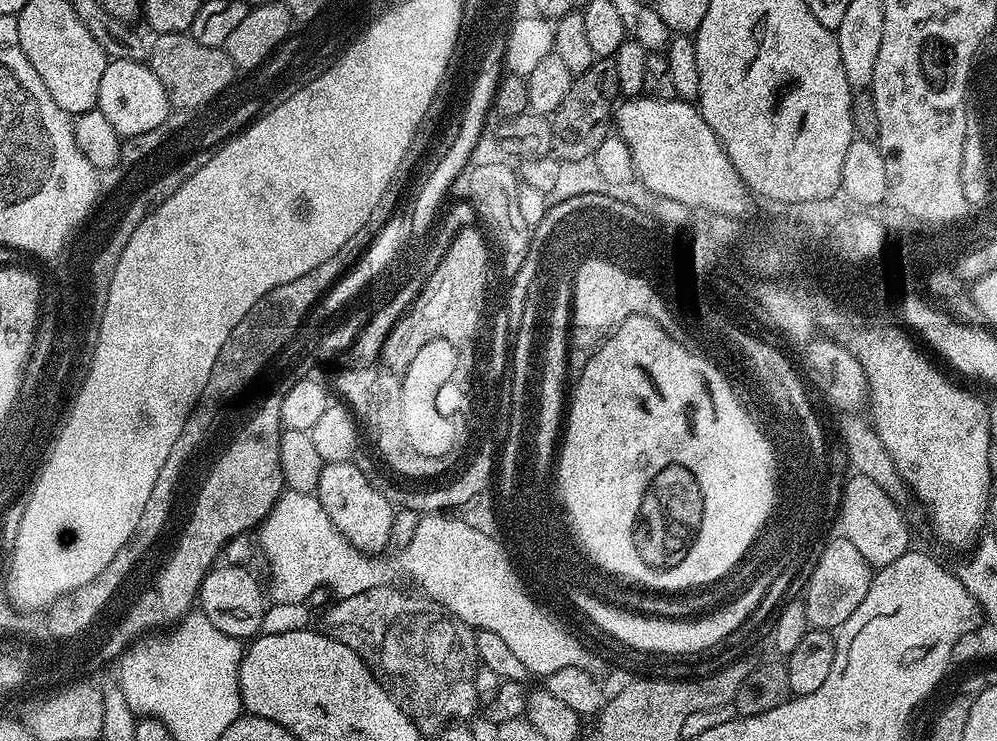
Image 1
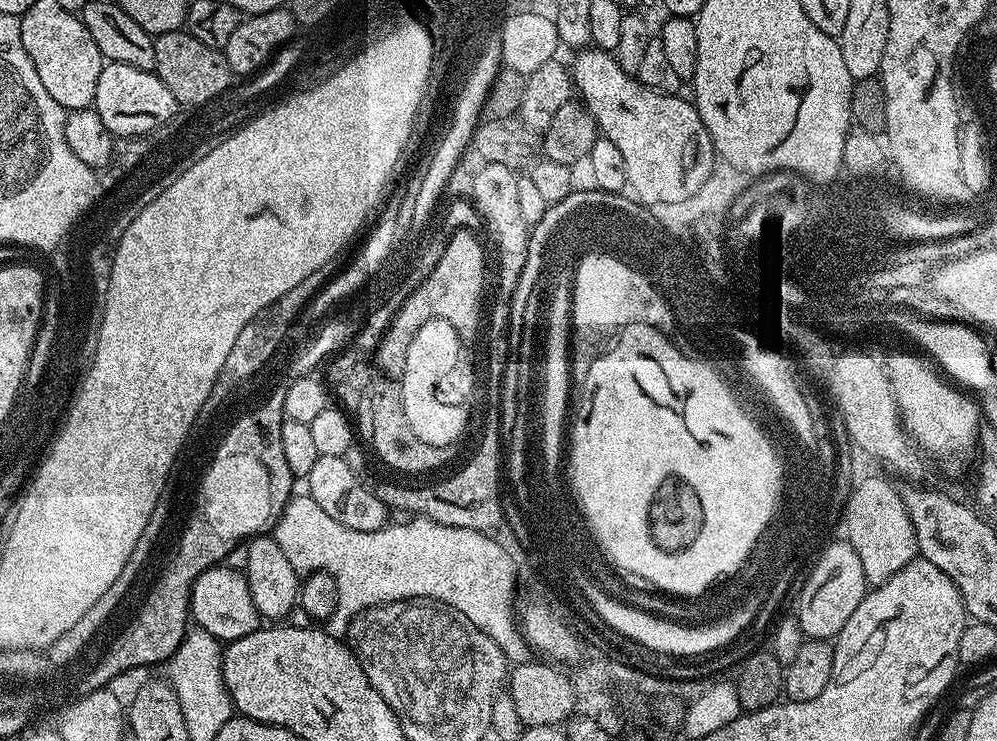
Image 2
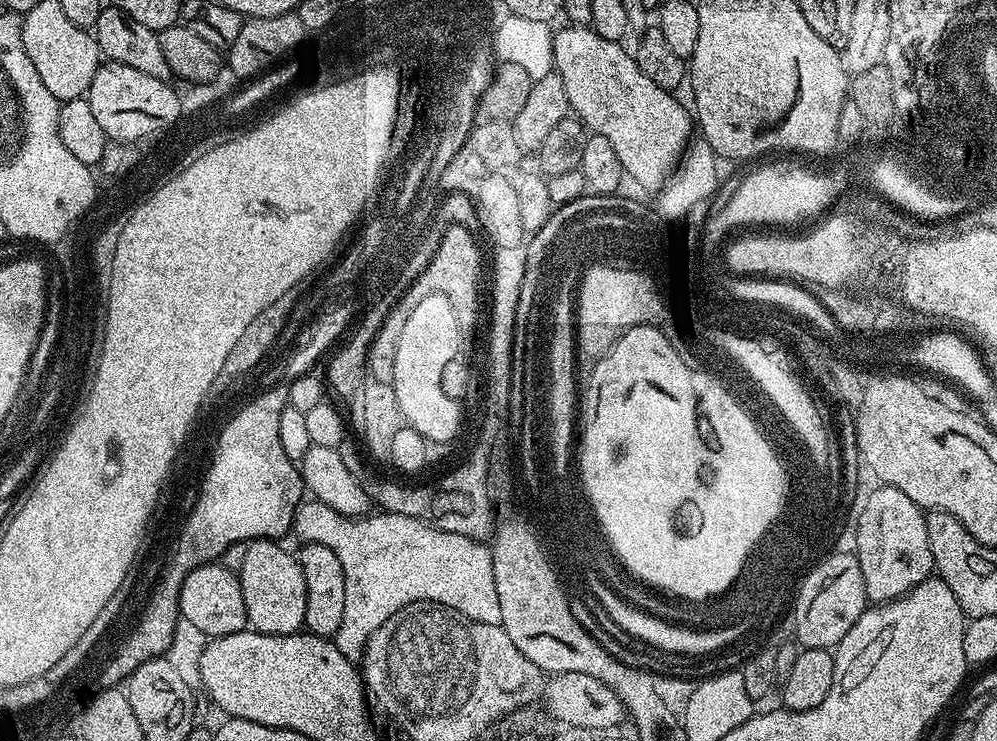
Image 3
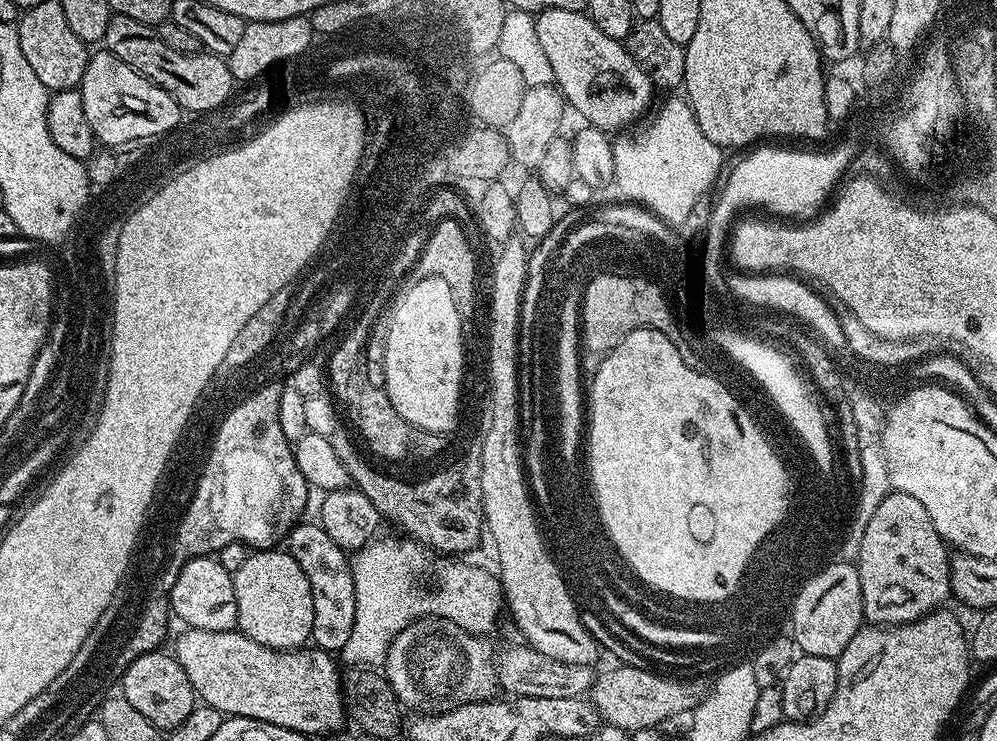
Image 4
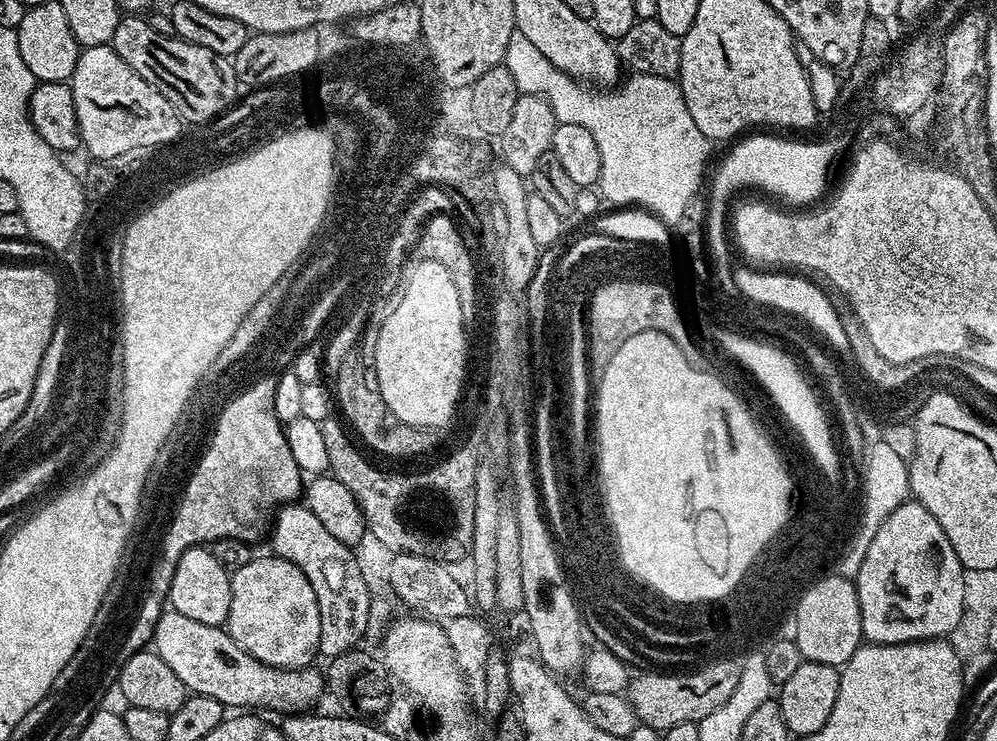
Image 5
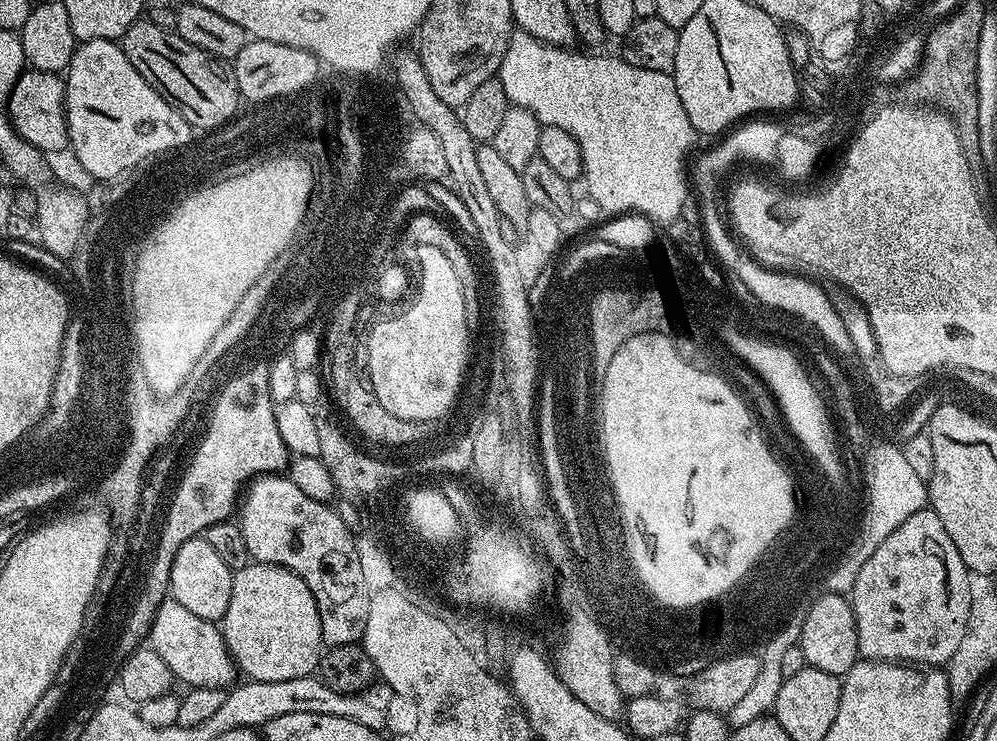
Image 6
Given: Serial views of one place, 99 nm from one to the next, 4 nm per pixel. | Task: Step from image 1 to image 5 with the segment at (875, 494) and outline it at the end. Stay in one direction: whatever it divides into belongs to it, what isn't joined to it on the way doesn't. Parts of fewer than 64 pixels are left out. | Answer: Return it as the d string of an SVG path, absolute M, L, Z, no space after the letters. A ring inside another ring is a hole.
M905 502L878 526L878 534L874 534L874 542L866 550L866 558L862 558L862 566L858 574L854 577L856 593L858 594L858 606L862 614L862 630L864 631L864 640L869 644L909 644L915 640L939 640L948 638L957 626L959 619L962 618L963 612L963 576L964 567L958 562L958 554L954 554L954 546L950 546L950 538L946 538L946 530L938 526L938 518L926 510L926 506L915 502Z

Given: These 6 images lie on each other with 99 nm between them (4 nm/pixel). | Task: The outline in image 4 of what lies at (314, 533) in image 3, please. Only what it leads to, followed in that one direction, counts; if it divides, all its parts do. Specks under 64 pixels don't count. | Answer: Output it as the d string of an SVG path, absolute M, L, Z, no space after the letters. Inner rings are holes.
M373 539L351 557L352 577L356 591L354 630L346 642L342 659L348 666L380 666L390 642L411 624L414 618L432 613L462 626L473 636L487 637L502 616L503 593L499 579L484 568L463 564L460 558L440 558L436 564L436 596L431 596L420 583L432 568L433 553L420 541Z

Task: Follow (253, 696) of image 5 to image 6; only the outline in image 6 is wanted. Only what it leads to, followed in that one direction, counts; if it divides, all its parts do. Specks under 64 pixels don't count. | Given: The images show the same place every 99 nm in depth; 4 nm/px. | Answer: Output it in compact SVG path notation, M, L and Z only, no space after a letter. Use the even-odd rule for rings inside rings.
M165 598L158 606L150 633L150 647L170 666L173 677L193 688L227 689L233 683L234 661L228 653L223 631L213 621L190 614L182 602Z

